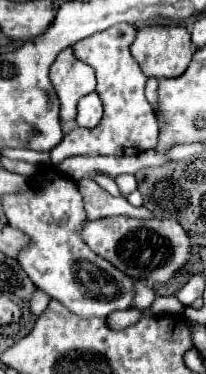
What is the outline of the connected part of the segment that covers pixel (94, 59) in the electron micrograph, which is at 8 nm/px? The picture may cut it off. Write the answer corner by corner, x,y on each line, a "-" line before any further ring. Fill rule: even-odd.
119,24
111,26
105,32
93,34
85,40
75,42
71,50
75,58
93,66
97,74
97,94
103,102
105,114
95,128
86,129
77,127
66,134
51,150
51,162
59,164
67,156
79,154
105,154
105,156
135,156
145,150
155,148
159,142
159,122
145,98
145,84
147,76
137,74
137,62
131,56
131,42
135,40
137,26
133,24

